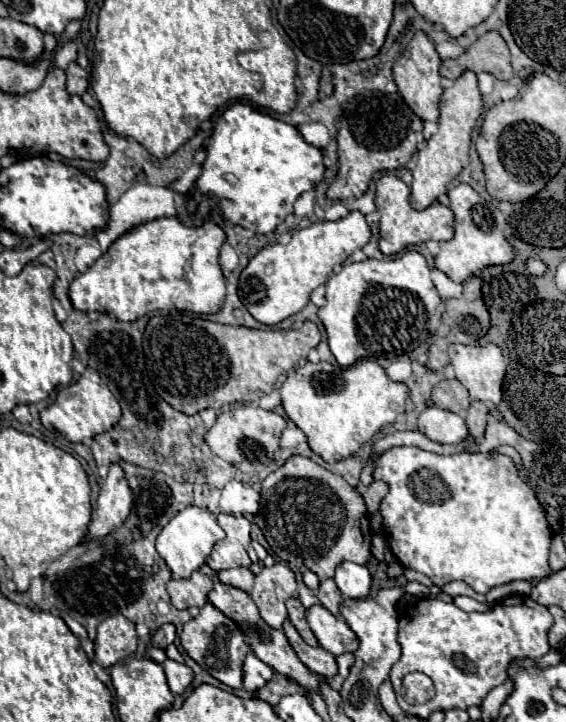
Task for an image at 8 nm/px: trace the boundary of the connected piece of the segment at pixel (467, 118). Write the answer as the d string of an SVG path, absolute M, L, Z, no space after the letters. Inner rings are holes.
M463 72L451 88L447 88L441 96L441 116L439 116L439 130L433 134L423 152L417 154L417 166L413 168L413 184L411 184L411 206L415 210L423 210L437 202L441 194L447 192L447 184L463 170L469 162L469 146L471 146L471 132L481 116L483 100L477 88L475 72Z

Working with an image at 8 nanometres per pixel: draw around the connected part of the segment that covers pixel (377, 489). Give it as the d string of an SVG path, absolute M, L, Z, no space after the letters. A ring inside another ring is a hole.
M375 480L367 490L365 490L365 504L367 504L367 508L369 508L369 512L375 512L377 508L379 508L379 502L383 500L383 496L387 494L387 490L389 490L389 486L385 484L385 482L381 482L381 480Z

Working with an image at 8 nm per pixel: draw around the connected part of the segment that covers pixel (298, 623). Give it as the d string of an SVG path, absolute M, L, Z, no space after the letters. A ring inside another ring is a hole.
M297 598L287 600L287 612L289 612L289 620L293 622L293 626L297 628L297 632L301 634L301 638L309 644L309 646L317 646L317 638L311 632L307 620L305 620L305 608Z

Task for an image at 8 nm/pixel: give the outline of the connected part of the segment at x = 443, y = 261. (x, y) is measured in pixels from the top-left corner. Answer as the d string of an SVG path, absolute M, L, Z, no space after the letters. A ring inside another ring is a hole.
M459 184L451 188L451 210L455 212L455 236L449 242L441 242L441 252L435 258L435 268L443 270L453 282L463 284L477 270L493 264L509 264L513 260L513 248L505 238L507 220L499 212L497 204L481 198L469 184Z

